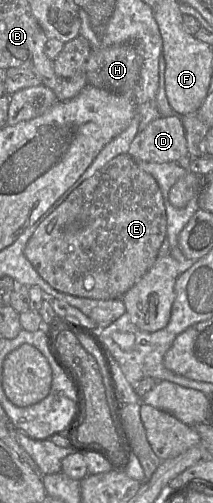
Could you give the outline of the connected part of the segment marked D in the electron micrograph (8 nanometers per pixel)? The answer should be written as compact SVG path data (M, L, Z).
M176 116L152 120L135 136L128 154L147 163L174 163L190 156L181 120Z

